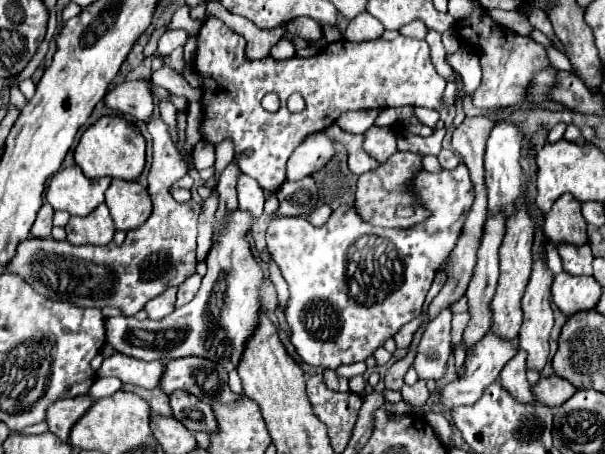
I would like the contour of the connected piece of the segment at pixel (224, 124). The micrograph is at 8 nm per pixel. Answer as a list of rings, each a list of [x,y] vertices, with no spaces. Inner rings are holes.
[[[212,17],[208,19],[202,29],[198,31],[198,47],[192,61],[194,71],[202,77],[202,121],[198,127],[198,133],[202,141],[210,145],[218,145],[224,139],[230,139],[234,143],[236,155],[244,155],[246,149],[252,149],[254,153],[250,157],[236,157],[236,163],[242,173],[254,177],[258,185],[264,191],[278,191],[280,185],[286,181],[286,161],[308,135],[320,133],[326,127],[330,127],[344,111],[370,111],[378,107],[402,107],[402,105],[420,105],[440,111],[442,105],[442,93],[446,87],[446,79],[440,77],[432,65],[428,43],[420,39],[410,37],[396,37],[394,41],[364,41],[364,43],[352,43],[346,39],[334,41],[324,45],[314,57],[302,59],[302,57],[290,57],[284,61],[266,57],[260,61],[250,61],[246,57],[246,39],[238,33],[234,33],[228,25],[224,25],[220,19]],[[266,93],[278,93],[280,95],[280,111],[268,113],[262,109],[260,99]],[[292,93],[300,93],[306,107],[298,113],[292,113],[286,105],[288,97]]]

